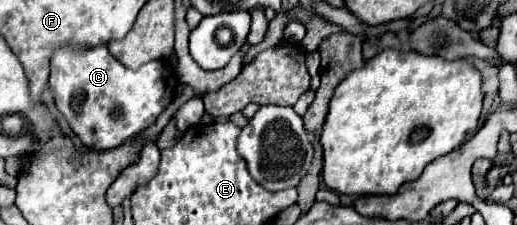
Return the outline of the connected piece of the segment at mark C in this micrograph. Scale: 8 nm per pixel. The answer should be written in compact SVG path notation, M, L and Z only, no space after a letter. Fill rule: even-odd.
M65 44L51 56L49 88L57 108L81 142L93 150L111 150L155 124L171 102L167 78L169 66L165 68L163 62L147 62L139 70L131 70L119 64L105 44L93 48Z

